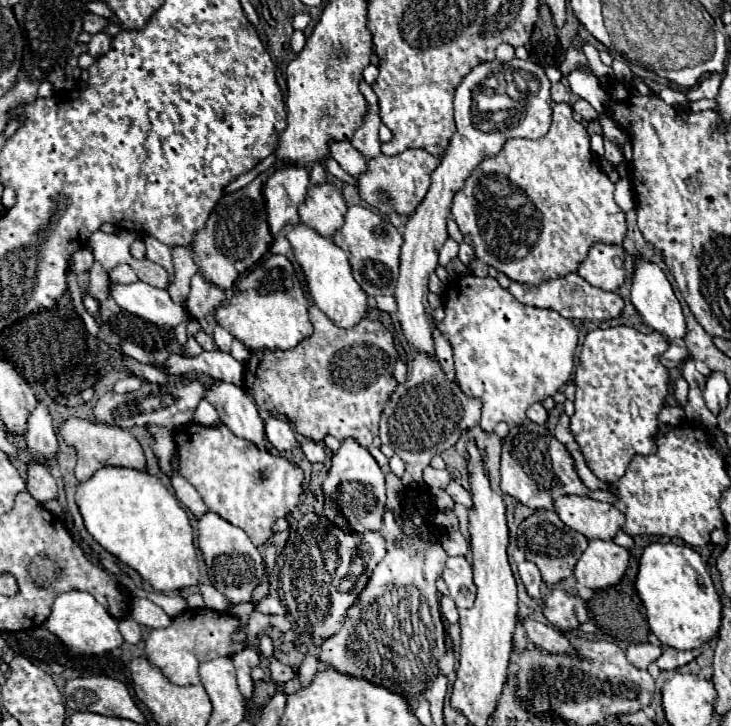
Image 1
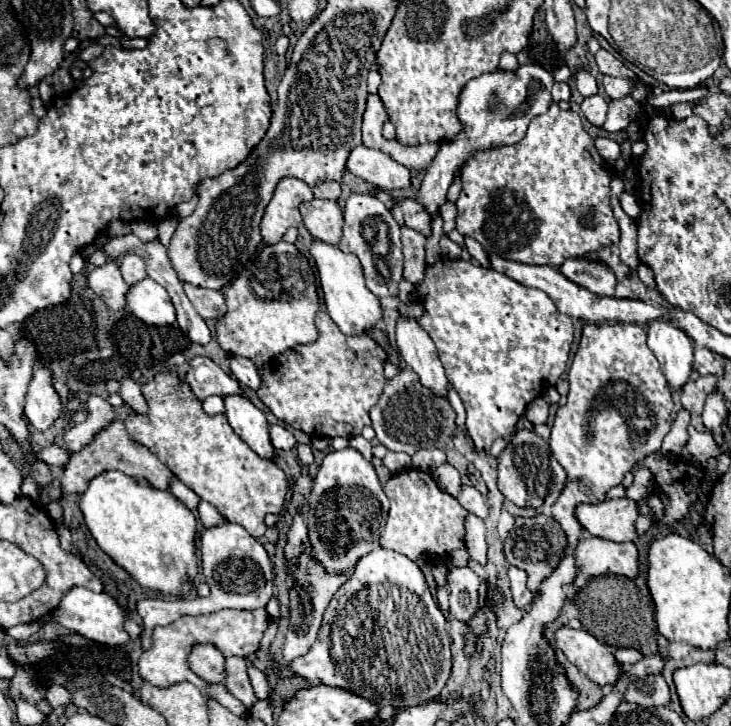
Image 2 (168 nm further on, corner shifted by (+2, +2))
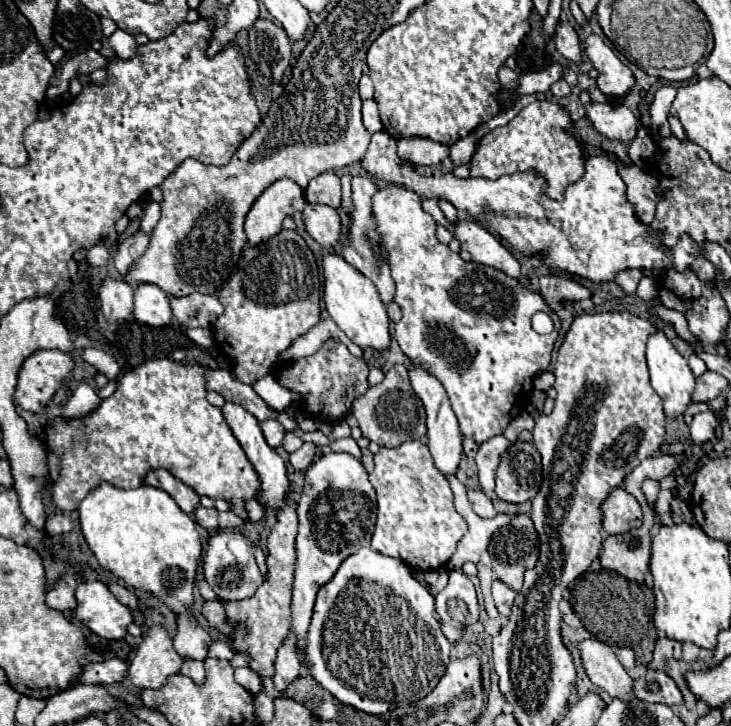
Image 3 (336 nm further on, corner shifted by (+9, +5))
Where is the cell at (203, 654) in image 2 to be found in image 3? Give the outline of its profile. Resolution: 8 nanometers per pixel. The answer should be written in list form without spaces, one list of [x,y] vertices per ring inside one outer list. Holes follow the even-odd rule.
[[[102,482],[98,488],[88,492],[78,512],[82,534],[102,568],[122,578],[128,586],[160,598],[176,614],[176,652],[184,658],[204,660],[212,638],[190,612],[194,604],[196,568],[202,556],[194,520],[178,508],[170,494],[146,484],[134,490],[122,490]]]

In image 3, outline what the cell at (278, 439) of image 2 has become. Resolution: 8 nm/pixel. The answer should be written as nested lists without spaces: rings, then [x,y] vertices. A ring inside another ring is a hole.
[[[264,420],[264,422],[260,422],[260,428],[264,432],[264,438],[266,438],[268,446],[278,448],[282,444],[282,438],[284,438],[286,430],[284,430],[284,426],[280,422],[276,422],[276,420]]]

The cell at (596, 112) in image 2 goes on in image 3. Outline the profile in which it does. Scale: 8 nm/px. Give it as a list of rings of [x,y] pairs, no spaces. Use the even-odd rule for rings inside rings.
[[[592,102],[586,106],[586,116],[592,120],[594,128],[610,140],[628,144],[636,138],[638,118],[624,104],[610,104],[610,102],[594,104]]]

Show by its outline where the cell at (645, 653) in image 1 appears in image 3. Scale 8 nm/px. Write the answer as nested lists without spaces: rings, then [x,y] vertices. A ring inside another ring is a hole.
[[[616,648],[616,656],[618,656],[618,660],[622,662],[622,666],[626,668],[626,670],[630,670],[630,668],[634,668],[634,652],[630,650],[630,648]]]

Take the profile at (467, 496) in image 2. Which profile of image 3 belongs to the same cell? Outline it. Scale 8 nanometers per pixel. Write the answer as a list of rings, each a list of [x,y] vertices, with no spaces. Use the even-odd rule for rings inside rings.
[[[468,490],[468,500],[470,500],[474,512],[476,512],[478,516],[482,516],[482,518],[494,518],[494,516],[498,514],[498,512],[494,510],[490,498],[488,498],[482,490]]]

